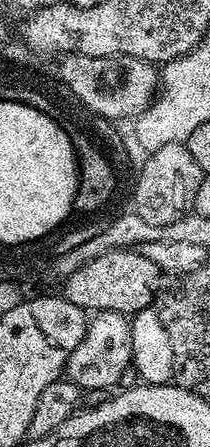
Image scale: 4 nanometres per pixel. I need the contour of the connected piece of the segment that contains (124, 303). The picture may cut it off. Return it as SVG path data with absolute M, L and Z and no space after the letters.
M135 248L112 249L86 262L63 282L62 295L85 311L114 311L131 315L149 308L155 302L156 290L162 280L160 268Z

